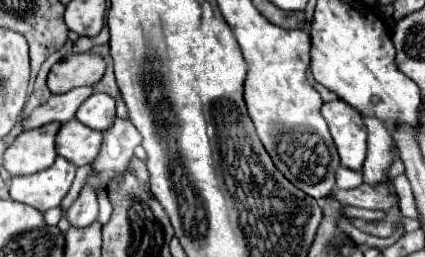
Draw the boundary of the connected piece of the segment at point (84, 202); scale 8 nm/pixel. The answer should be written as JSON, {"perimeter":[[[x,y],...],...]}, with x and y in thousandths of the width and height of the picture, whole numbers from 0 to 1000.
{"perimeter":[[[195,724],[186,747],[186,770],[167,794],[167,809],[158,817],[158,848],[167,864],[167,879],[209,879],[209,864],[219,864],[228,848],[228,763],[219,747],[214,724]]]}

